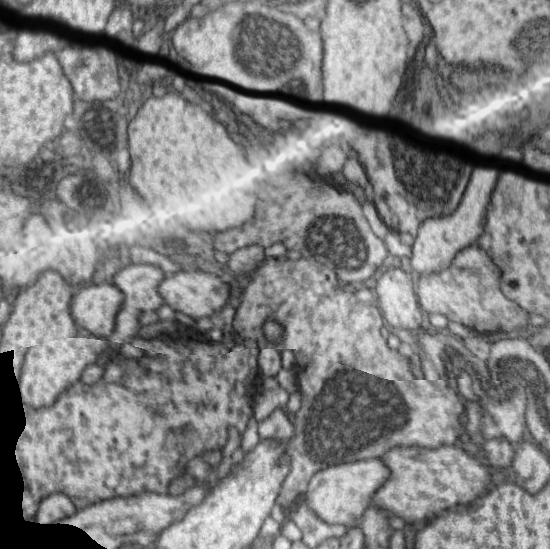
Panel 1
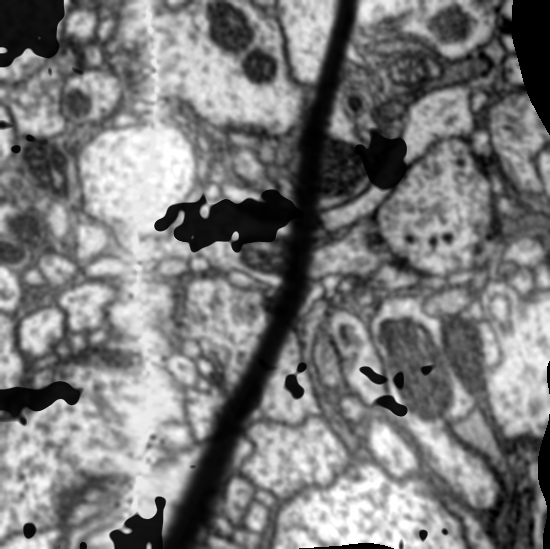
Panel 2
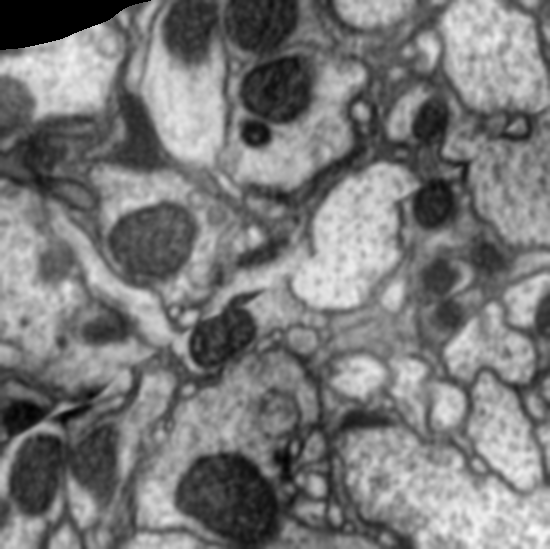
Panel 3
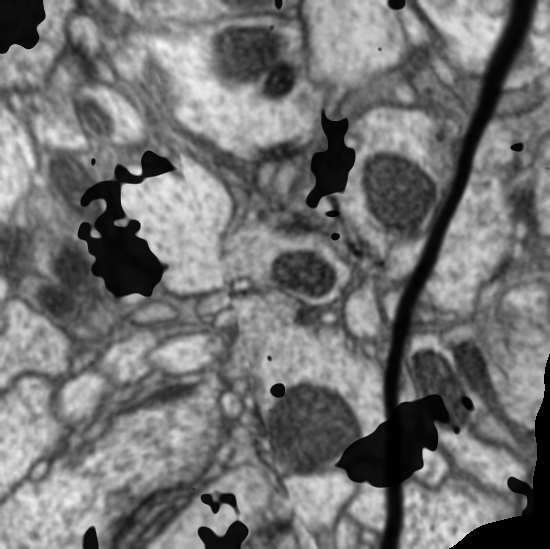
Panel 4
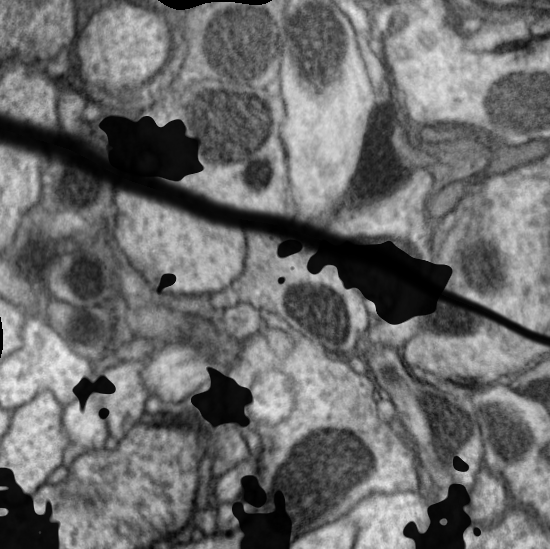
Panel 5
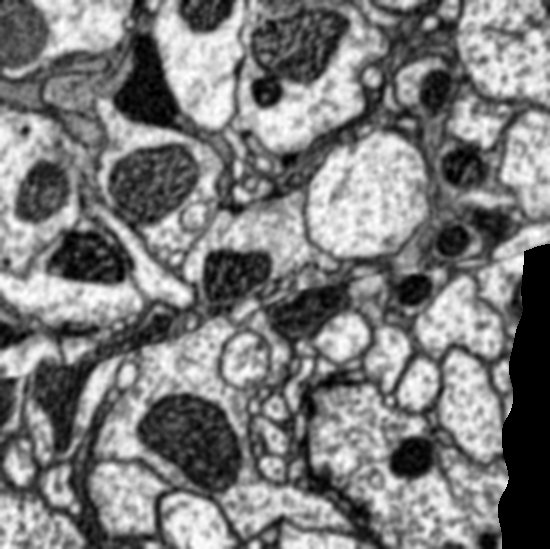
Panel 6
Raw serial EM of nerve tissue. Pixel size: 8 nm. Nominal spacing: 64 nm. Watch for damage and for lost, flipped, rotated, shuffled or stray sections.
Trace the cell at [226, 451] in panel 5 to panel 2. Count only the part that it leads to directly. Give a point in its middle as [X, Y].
[183, 368]

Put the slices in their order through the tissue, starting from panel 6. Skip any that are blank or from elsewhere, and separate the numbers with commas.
6, 5, 3, 1, 4, 2

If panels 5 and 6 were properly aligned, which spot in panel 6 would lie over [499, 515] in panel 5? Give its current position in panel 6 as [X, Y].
[7, 485]

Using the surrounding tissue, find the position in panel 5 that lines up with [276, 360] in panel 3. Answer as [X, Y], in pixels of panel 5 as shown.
[269, 339]

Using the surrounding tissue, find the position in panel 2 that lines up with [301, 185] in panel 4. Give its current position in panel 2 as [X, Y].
[272, 168]

